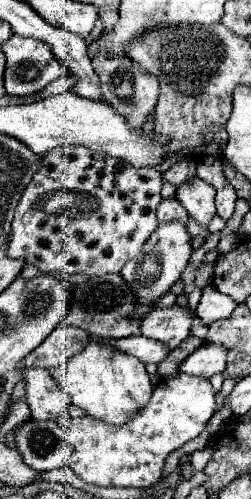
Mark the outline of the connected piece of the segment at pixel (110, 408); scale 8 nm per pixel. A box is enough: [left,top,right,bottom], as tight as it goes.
[53,340,153,426]

